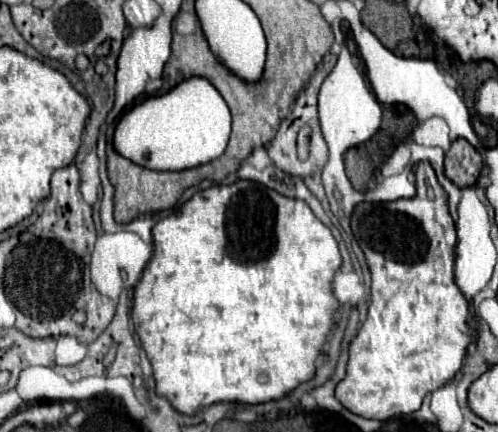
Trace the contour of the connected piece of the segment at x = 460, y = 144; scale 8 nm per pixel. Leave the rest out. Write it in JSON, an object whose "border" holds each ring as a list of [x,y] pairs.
{"border":[[[456,139],[444,159],[446,177],[462,189],[476,185],[482,167],[482,155],[466,139]]]}

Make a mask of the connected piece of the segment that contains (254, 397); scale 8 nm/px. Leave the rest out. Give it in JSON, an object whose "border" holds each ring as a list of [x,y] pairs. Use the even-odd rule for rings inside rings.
{"border":[[[236,181],[232,185],[214,185],[210,189],[196,193],[174,215],[160,219],[154,225],[152,235],[154,235],[154,255],[148,261],[140,283],[134,287],[132,321],[140,337],[142,349],[146,351],[152,363],[154,379],[156,379],[156,393],[166,397],[176,411],[184,415],[194,415],[200,407],[208,407],[218,401],[266,403],[266,401],[284,397],[284,393],[292,391],[300,383],[314,377],[316,357],[320,355],[320,347],[326,343],[326,337],[332,327],[332,315],[338,309],[338,301],[332,295],[332,279],[334,279],[334,273],[342,265],[342,257],[340,257],[338,243],[332,237],[330,229],[320,219],[316,219],[316,215],[312,215],[310,207],[304,201],[288,199],[252,181]],[[258,371],[266,371],[270,381],[260,383],[256,379]]]}

